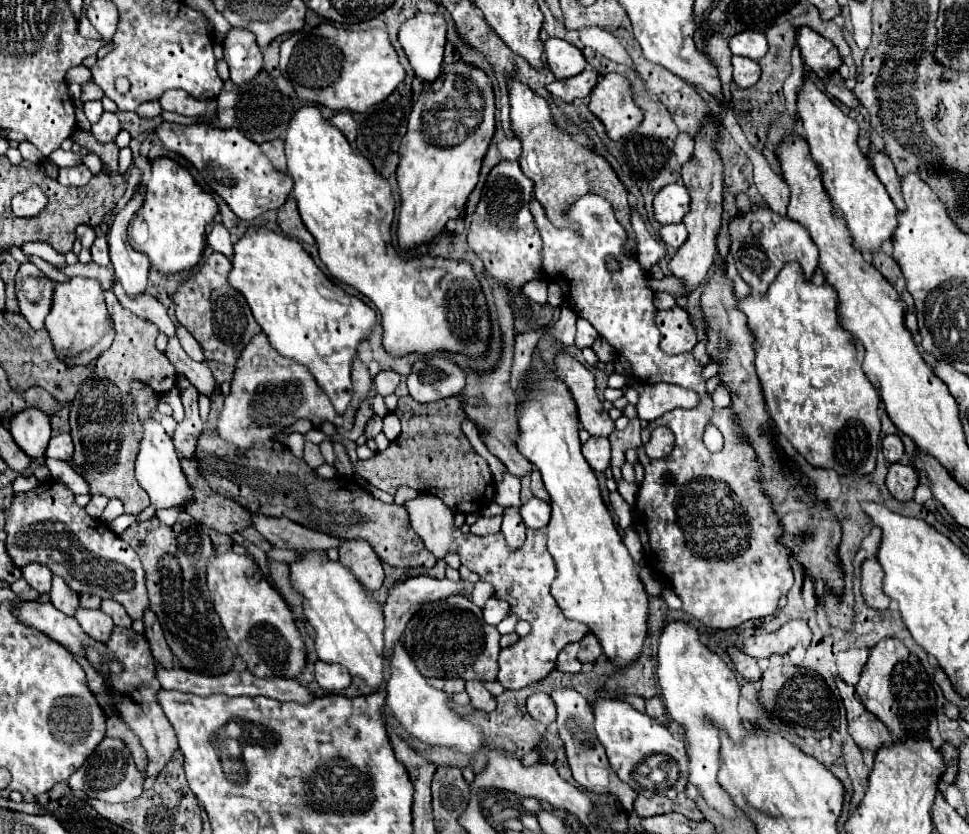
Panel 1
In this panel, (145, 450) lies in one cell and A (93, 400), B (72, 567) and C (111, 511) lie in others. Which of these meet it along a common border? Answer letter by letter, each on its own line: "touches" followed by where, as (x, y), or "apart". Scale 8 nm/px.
A: touches (136, 478)
B: touches (113, 531)
C: touches (116, 517)

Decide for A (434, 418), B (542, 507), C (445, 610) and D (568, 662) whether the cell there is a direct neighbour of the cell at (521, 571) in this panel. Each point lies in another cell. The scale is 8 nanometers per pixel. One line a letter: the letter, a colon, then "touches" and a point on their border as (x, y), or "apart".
A: touches (441, 500)
B: touches (536, 528)
C: touches (497, 664)
D: touches (561, 649)

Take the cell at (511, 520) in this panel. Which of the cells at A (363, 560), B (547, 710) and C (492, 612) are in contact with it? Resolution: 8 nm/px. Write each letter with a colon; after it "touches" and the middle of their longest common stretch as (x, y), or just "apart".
A: apart
B: apart
C: apart

